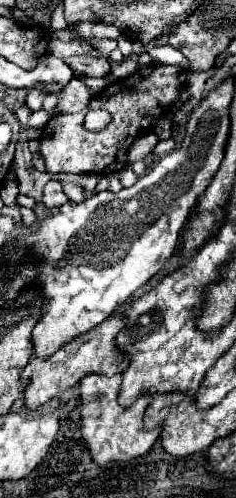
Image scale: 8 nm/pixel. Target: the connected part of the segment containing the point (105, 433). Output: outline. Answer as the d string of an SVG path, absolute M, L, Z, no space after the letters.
M89 374L79 382L81 392L81 436L91 452L91 458L97 466L107 466L111 462L127 462L139 458L151 450L159 438L159 428L143 428L143 412L151 402L151 396L139 396L131 408L121 408L117 404L117 394L121 386L121 374L115 376L97 376Z

